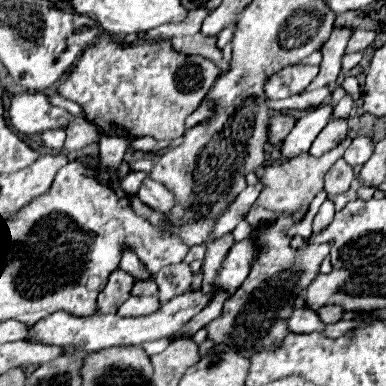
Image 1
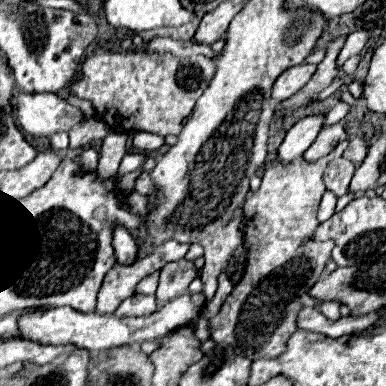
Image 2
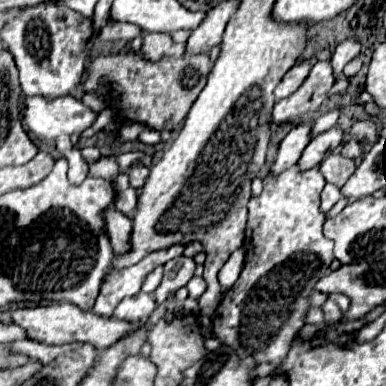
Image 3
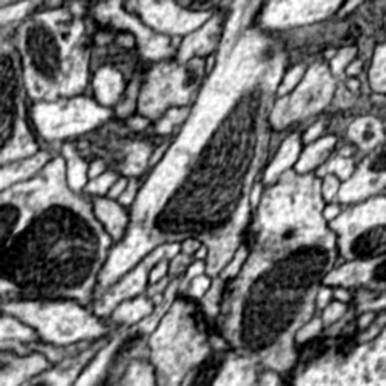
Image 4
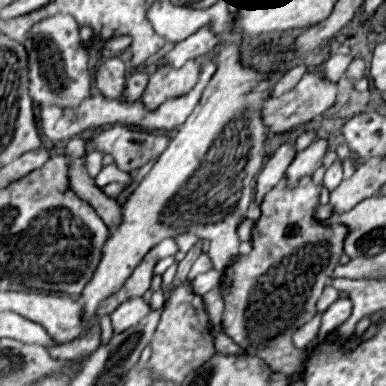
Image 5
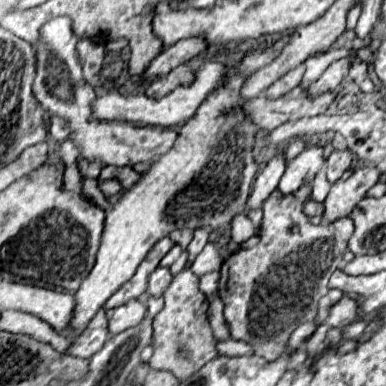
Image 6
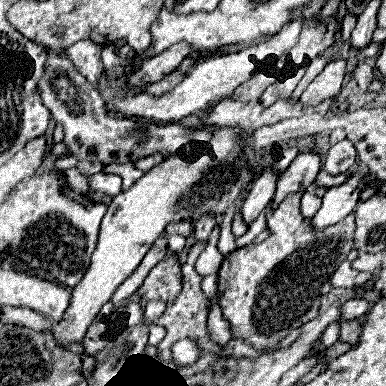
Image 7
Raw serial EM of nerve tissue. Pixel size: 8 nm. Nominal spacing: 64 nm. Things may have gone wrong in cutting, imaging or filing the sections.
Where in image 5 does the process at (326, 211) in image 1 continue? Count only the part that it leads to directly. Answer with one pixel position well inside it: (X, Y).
(335, 173)

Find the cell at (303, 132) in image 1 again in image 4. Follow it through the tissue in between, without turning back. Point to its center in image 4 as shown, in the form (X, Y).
(288, 154)

